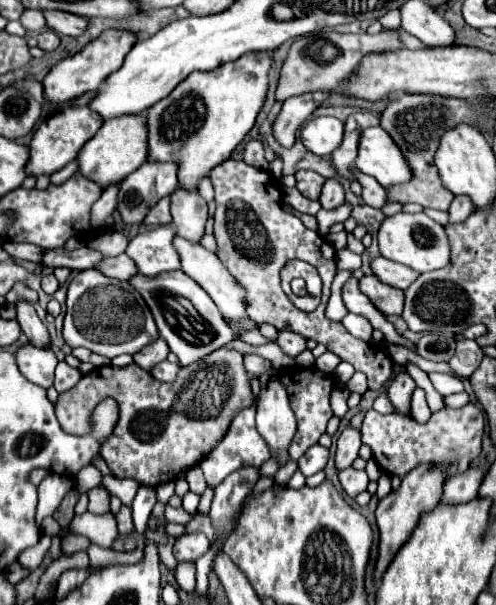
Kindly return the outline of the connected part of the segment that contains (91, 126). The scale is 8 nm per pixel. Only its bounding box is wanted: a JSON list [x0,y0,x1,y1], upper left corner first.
[27,104,103,176]

